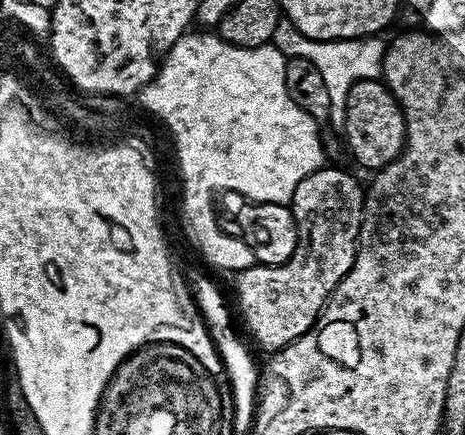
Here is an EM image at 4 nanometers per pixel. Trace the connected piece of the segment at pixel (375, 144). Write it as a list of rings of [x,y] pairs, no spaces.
[[[384,80],[356,81],[347,91],[347,99],[343,103],[345,109],[345,141],[349,144],[349,153],[368,171],[376,171],[387,167],[405,148],[405,116],[401,104],[393,98],[393,92],[385,86]]]

